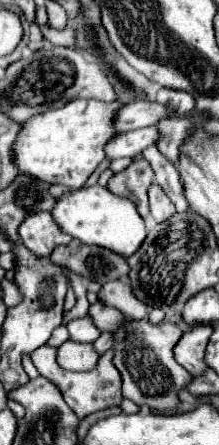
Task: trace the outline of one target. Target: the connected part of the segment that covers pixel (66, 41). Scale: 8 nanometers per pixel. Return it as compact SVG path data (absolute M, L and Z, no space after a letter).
M39 25L39 29L41 29L41 33L45 35L45 39L51 41L53 45L79 49L79 47L75 47L75 31L71 31L69 25L67 25L65 29L59 29L59 31L55 31L51 25Z

